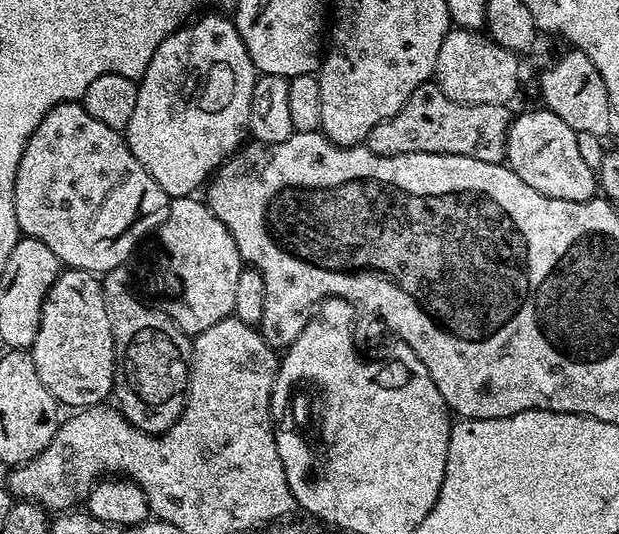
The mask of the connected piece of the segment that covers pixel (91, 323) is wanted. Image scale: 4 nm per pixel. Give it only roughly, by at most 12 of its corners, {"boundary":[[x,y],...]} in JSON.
{"boundary":[[64,269],[30,351],[64,407],[115,388],[102,281]]}

